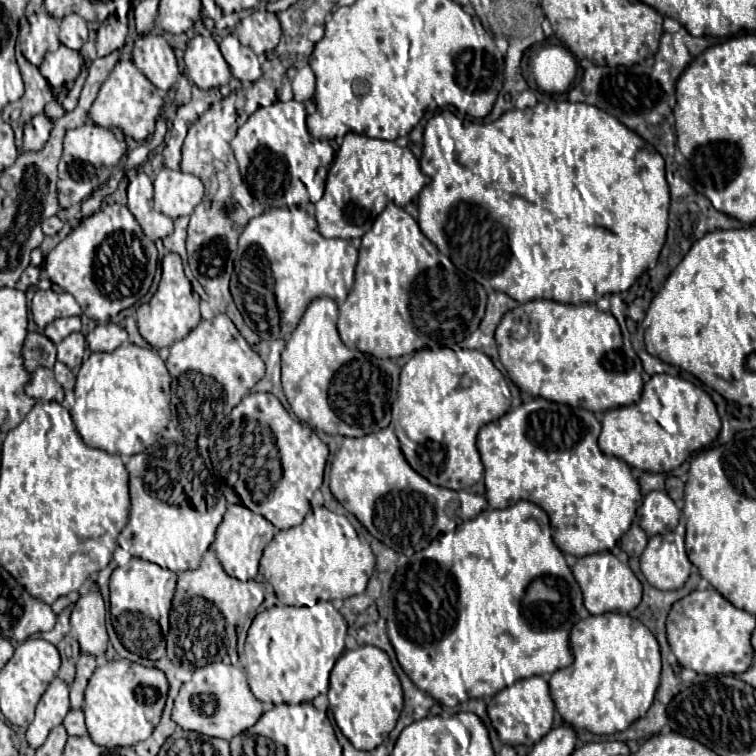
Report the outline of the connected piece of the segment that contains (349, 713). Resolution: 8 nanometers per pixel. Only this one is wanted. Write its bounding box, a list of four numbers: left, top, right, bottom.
[327,646,403,750]

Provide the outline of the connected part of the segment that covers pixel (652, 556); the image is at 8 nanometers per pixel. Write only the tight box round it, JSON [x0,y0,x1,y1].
[641,532,691,590]

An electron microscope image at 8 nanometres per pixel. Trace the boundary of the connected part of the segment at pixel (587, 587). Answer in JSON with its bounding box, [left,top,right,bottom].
[573,552,641,614]

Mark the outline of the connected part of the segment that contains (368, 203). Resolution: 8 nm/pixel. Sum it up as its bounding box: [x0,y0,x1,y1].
[315,132,429,238]

